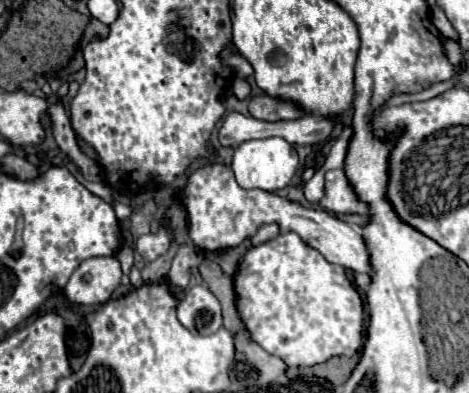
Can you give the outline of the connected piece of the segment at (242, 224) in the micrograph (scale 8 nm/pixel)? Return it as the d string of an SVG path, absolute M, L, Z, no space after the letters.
M210 163L196 169L188 185L184 187L184 207L190 221L190 237L202 251L216 251L240 245L246 237L252 237L264 223L278 223L280 231L296 231L308 245L318 249L330 263L342 265L358 273L372 273L368 245L360 231L322 209L306 209L286 197L268 191L242 189L230 167Z

